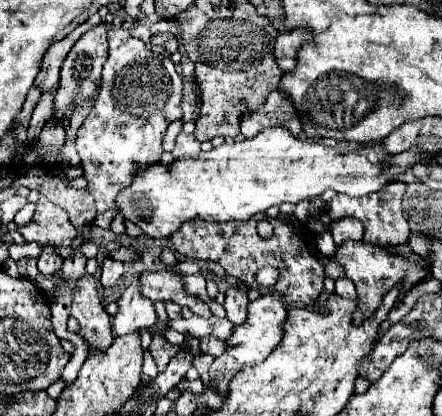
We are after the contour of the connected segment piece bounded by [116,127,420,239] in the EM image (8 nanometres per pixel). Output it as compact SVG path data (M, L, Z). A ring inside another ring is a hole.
M270 127L260 131L254 139L236 139L234 143L224 143L220 147L214 147L210 151L200 151L192 157L180 157L174 159L170 165L152 163L150 167L138 169L134 183L128 189L122 189L118 195L116 211L138 225L146 237L150 239L168 239L174 235L174 231L180 229L184 221L190 219L204 219L204 221L248 221L256 213L264 213L266 209L280 205L280 203L300 203L310 197L322 195L326 189L334 189L338 193L344 193L348 197L362 197L374 191L380 191L384 185L392 183L406 167L420 161L420 155L414 151L406 151L402 155L386 155L382 143L370 143L366 147L360 147L354 153L340 155L330 147L324 147L320 143L308 143L298 137L292 137L290 131L284 127ZM382 161L394 161L394 167L384 169Z

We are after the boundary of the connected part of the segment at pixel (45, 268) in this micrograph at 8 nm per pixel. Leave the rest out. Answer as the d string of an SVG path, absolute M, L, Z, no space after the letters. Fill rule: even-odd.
M44 247L42 255L38 257L38 271L40 271L42 275L50 277L50 275L54 275L56 271L60 271L62 261L64 261L64 259L58 257L56 247Z

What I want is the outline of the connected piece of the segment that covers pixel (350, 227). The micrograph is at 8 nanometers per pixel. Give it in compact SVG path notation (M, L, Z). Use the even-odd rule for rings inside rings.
M344 217L340 221L336 221L332 227L330 227L330 233L334 237L334 243L336 245L342 245L344 241L352 239L352 241L360 241L362 239L362 233L364 233L364 227L358 219L352 219L352 217Z

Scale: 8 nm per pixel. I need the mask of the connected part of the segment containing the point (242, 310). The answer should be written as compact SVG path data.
M234 287L230 291L226 291L226 301L224 301L224 309L226 309L226 319L232 321L234 325L240 325L246 321L246 307L248 307L248 295L246 295L246 287Z

